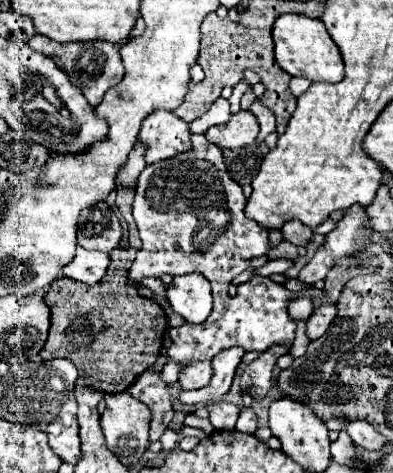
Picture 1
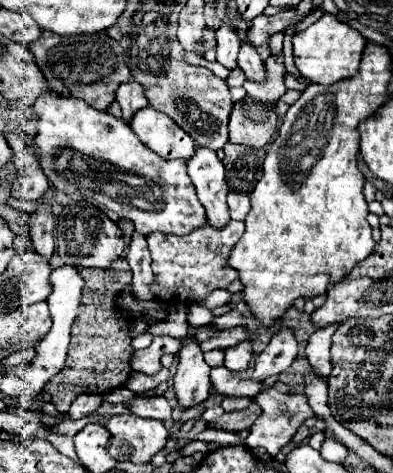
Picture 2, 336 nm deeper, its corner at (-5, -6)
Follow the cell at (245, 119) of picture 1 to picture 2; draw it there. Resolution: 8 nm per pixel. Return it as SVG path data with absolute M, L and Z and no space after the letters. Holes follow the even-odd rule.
M242 98L230 114L230 142L252 148L264 148L272 142L278 116L272 106L258 98Z

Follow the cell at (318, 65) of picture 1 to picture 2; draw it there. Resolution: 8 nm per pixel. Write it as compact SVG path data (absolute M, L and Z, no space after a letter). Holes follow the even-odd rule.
M324 14L304 32L294 34L292 44L294 44L292 46L294 64L304 78L308 78L310 82L316 82L316 84L336 84L340 80L352 78L358 72L358 66L360 66L368 40L364 36L360 36L358 30L352 30L344 22L338 22L334 16Z

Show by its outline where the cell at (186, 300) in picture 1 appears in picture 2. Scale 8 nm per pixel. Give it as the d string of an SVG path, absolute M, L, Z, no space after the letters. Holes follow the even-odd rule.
M186 336L180 348L180 362L174 374L174 396L182 408L192 408L212 394L210 366L204 362L200 344Z

